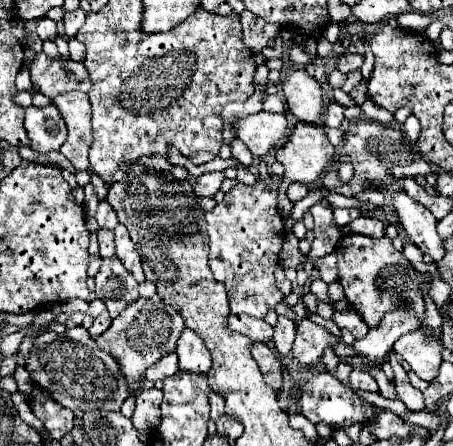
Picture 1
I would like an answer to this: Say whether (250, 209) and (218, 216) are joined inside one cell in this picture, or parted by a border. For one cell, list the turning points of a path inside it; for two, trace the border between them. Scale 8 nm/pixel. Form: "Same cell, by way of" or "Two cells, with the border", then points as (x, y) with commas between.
Same cell, by way of (234, 214)

